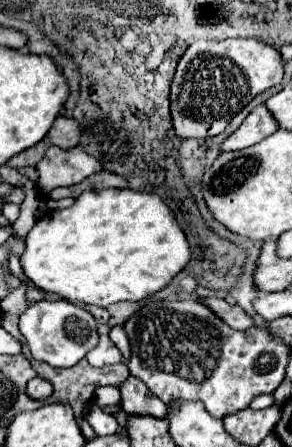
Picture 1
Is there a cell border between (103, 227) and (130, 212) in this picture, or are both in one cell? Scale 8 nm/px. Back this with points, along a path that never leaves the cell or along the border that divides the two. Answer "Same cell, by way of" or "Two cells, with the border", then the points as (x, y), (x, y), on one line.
Same cell, by way of (115, 219)

